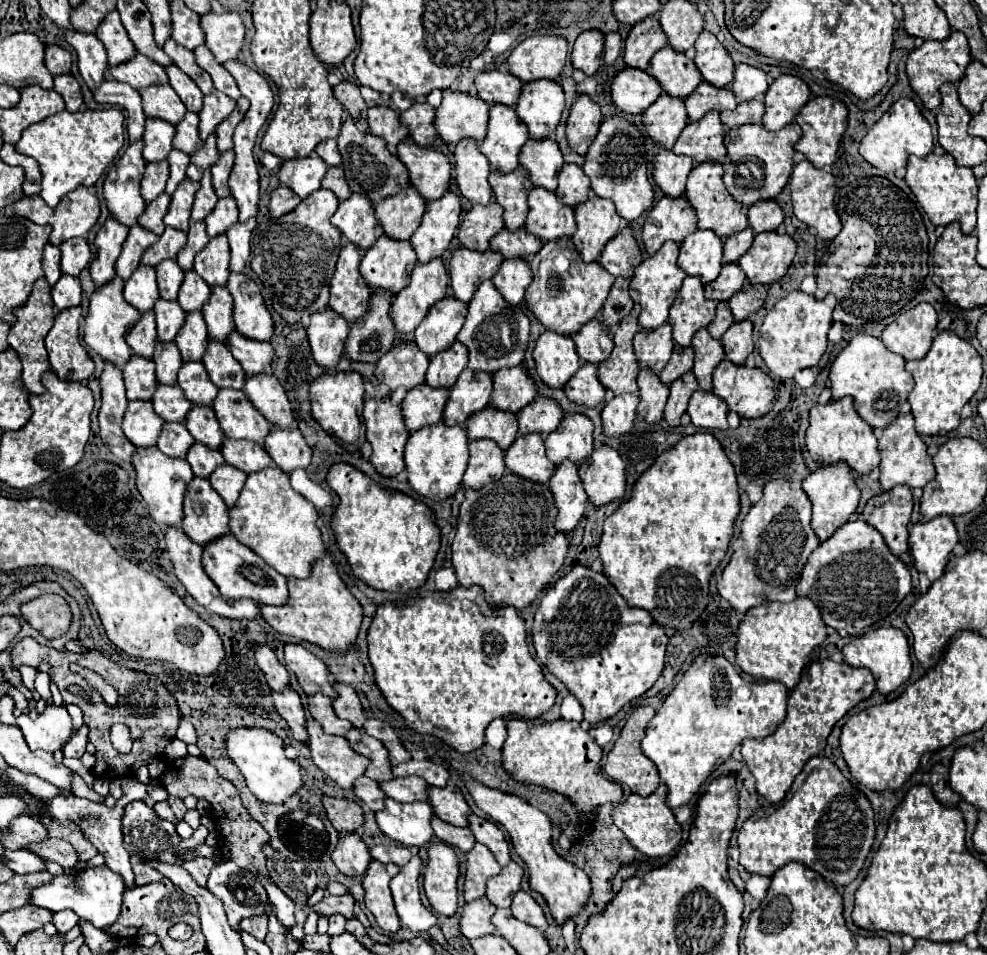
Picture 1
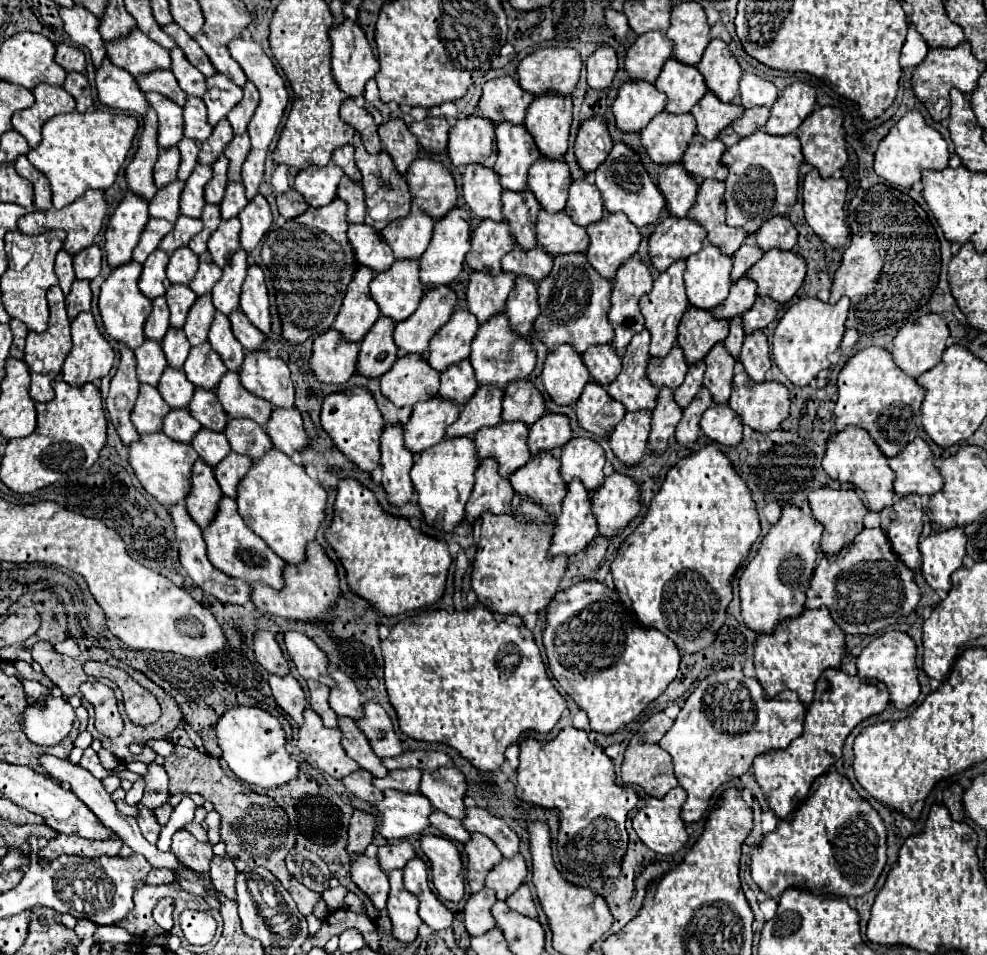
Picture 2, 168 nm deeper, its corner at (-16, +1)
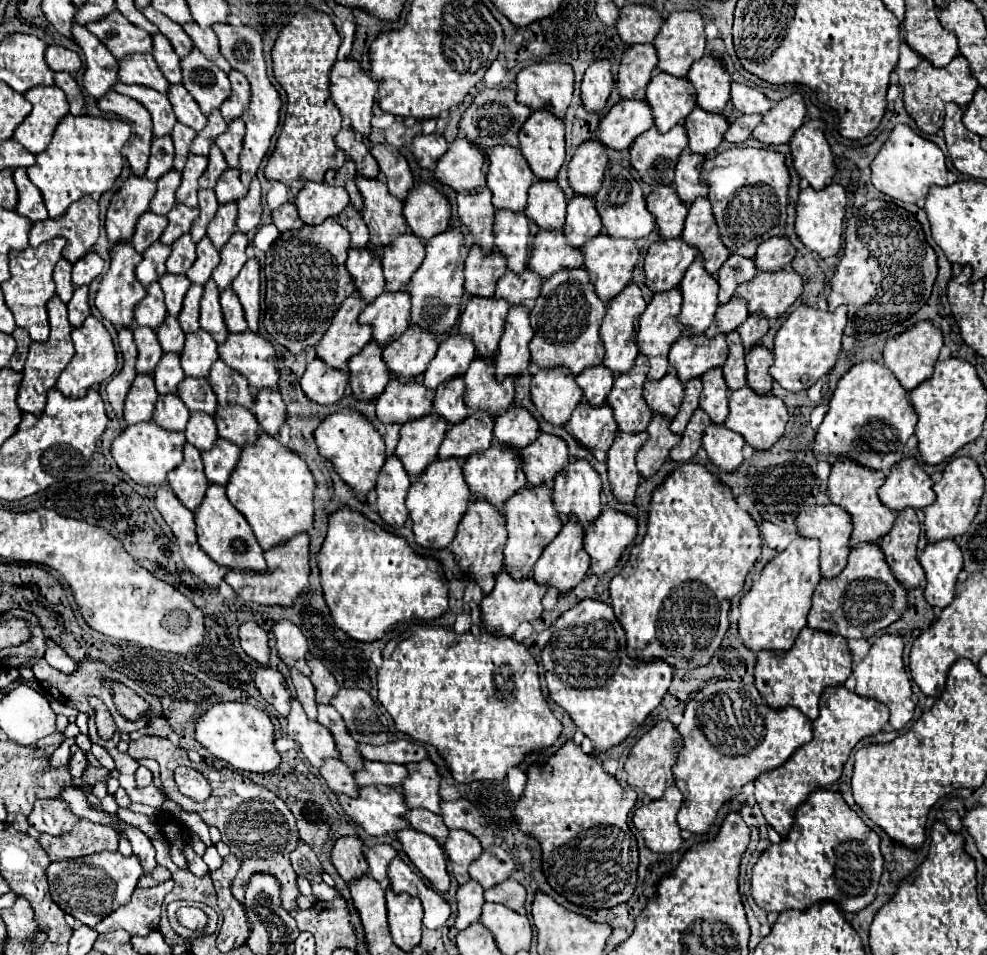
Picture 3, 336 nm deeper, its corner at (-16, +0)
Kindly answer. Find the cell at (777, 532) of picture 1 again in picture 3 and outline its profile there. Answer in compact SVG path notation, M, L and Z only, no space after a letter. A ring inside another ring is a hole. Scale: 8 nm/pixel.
M796 537L782 553L766 563L758 581L754 581L752 589L740 599L738 633L742 643L754 653L772 651L784 655L806 627L806 617L812 605L810 599L818 583L818 541Z

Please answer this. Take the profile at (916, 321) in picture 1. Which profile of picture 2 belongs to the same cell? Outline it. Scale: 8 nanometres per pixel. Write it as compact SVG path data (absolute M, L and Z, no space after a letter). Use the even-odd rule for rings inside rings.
M926 314L898 330L890 352L894 362L916 378L940 362L948 336L948 324L940 314Z

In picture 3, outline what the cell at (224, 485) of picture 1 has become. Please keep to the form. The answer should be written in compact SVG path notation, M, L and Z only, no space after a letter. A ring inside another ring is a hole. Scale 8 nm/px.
M218 437L212 449L202 451L202 461L204 461L204 473L208 481L226 485L232 469L236 467L236 461L240 459L240 447Z

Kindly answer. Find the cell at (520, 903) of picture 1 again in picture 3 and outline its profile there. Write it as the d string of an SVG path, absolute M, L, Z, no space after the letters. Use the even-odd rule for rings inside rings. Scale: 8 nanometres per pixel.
M508 879L508 881L502 881L502 883L494 885L492 889L486 889L484 899L492 901L492 903L502 903L502 905L518 911L518 909L524 907L526 889L518 881Z

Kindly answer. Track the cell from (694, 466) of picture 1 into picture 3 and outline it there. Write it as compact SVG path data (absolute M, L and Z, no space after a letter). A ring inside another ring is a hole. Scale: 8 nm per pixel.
M680 465L654 489L648 511L648 531L642 543L632 547L628 563L610 583L612 609L626 633L628 657L636 661L662 659L682 671L706 665L730 627L730 601L744 589L746 575L760 557L760 547L762 539L754 519L740 509L730 489L720 485L702 465Z

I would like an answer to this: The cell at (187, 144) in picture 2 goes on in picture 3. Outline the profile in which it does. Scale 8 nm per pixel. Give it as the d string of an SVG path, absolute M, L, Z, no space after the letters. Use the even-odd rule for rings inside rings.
M176 123L172 129L172 141L174 141L174 149L176 149L174 167L178 171L184 167L184 161L188 159L188 151L190 151L190 143L192 143L194 135L196 135L196 131L190 129L188 125L182 125L182 123Z

